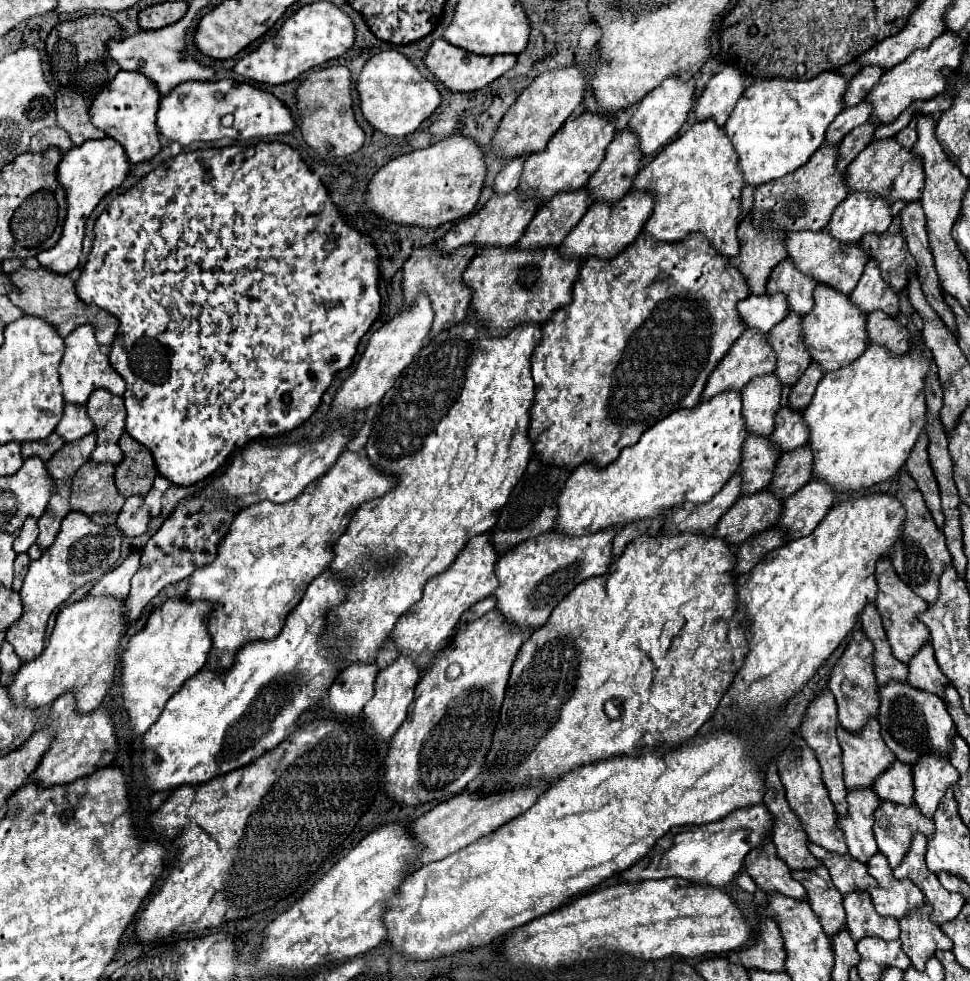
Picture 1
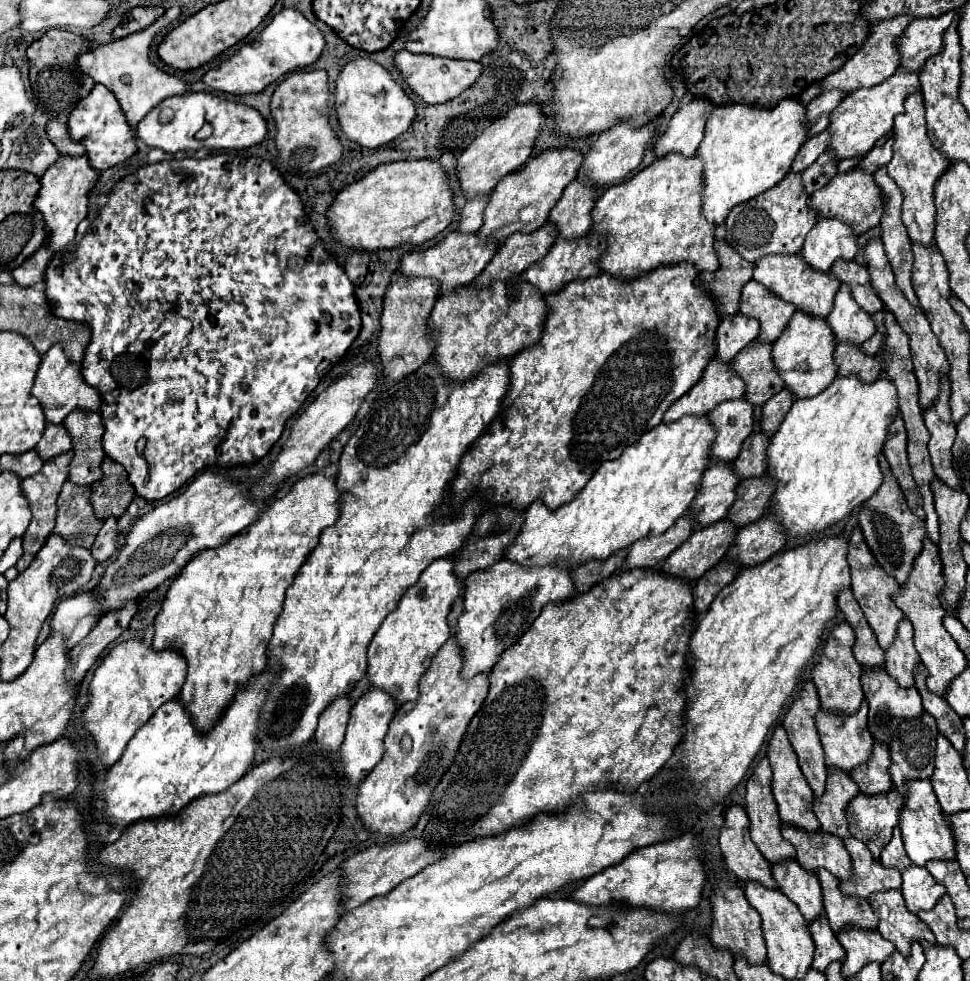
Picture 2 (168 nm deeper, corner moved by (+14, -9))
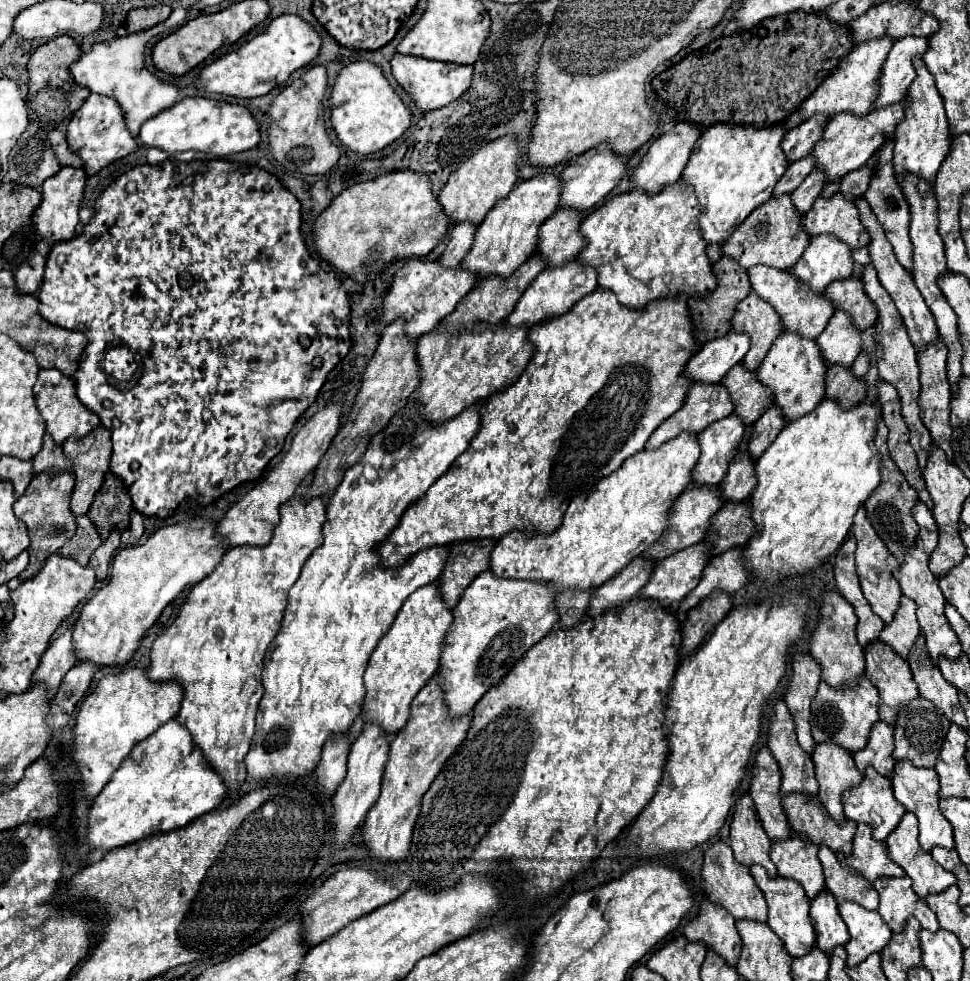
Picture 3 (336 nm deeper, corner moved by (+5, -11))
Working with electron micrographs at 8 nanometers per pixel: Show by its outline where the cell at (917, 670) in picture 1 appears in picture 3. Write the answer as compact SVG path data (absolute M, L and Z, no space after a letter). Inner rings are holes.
M902 596L894 622L884 626L880 640L884 644L888 644L900 658L908 660L908 654L910 654L912 646L916 644L918 636L920 636L920 628L918 628L918 620L916 620L916 604L910 598Z

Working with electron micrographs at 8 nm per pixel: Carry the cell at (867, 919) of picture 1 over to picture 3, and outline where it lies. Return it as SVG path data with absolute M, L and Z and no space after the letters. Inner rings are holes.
M820 846L818 858L824 868L826 888L834 894L838 904L850 900L864 906L866 910L878 910L878 892L872 884L868 884L868 880L858 876L858 872L840 866L838 856L830 848Z

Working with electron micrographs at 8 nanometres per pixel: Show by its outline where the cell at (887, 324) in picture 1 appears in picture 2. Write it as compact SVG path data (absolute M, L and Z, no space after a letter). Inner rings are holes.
M837 346L833 360L837 364L837 376L857 376L865 384L879 378L881 364L875 358L865 356L859 346Z

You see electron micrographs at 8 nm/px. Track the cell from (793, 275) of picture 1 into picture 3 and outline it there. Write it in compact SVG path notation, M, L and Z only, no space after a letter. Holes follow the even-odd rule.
M750 292L736 308L732 330L744 330L750 334L752 344L748 354L744 356L744 366L748 366L748 370L756 370L766 358L774 338L782 334L782 324L778 324L778 314L774 312L774 308L770 308L766 300Z

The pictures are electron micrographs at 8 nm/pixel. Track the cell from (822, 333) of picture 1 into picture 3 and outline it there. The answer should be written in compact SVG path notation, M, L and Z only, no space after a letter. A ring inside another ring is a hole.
M782 332L774 340L756 374L762 384L774 390L774 402L784 410L788 422L812 412L822 402L822 388L826 388L826 364L822 364L822 352L818 352L818 344L814 344L814 340L802 340L800 336Z

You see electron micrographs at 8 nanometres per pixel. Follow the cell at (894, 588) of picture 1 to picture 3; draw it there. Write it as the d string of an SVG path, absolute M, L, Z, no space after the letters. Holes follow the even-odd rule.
M860 508L856 512L852 532L854 532L856 540L858 540L858 548L856 548L856 572L860 576L860 586L862 586L864 598L872 606L872 612L878 614L884 620L884 624L890 624L894 620L894 612L898 610L898 604L900 604L900 598L902 598L900 586L898 586L898 582L894 578L894 570L898 570L898 562L888 552L888 548L884 546L884 542L878 538L878 534L872 528L872 524L866 520L864 508Z

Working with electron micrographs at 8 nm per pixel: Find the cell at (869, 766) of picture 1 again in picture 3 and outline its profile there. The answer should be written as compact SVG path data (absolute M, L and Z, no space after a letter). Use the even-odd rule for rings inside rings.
M866 676L860 678L856 688L846 688L846 690L836 690L836 688L830 688L828 684L820 682L818 694L812 700L812 716L810 716L814 740L832 742L832 744L848 750L850 754L858 752L860 748L866 748L870 728L878 722L878 712L876 712L878 700L880 700L878 690Z

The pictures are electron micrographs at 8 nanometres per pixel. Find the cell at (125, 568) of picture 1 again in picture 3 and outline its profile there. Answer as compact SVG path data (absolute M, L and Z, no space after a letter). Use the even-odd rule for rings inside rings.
M72 626L58 636L48 650L42 656L42 662L38 666L38 670L34 672L32 682L34 684L46 684L46 688L50 690L50 694L54 696L64 674L74 668L78 664L78 656L74 652L74 644L72 644Z

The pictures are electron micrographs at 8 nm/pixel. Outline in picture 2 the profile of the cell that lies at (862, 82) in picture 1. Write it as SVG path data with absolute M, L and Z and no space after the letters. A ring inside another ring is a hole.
M829 90L829 92L823 92L821 96L813 98L809 104L807 104L807 122L809 122L809 132L807 132L807 138L813 138L817 136L819 132L823 132L827 126L829 126L829 114L833 112L833 108L843 100L843 92L839 90Z

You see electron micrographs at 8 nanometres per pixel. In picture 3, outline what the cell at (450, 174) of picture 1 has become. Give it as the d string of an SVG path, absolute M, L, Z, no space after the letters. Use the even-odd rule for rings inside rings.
M398 170L390 174L382 174L376 180L358 182L338 194L332 204L318 216L314 222L314 240L320 258L336 266L340 272L348 274L350 278L366 284L374 272L380 272L390 262L400 258L422 258L436 248L450 226L450 218L444 214L438 198L432 194L430 178L420 172Z

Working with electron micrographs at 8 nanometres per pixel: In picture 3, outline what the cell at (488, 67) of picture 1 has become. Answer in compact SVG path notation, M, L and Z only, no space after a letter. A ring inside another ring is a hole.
M394 54L392 58L392 74L398 80L398 84L410 94L410 98L416 102L418 108L422 110L436 110L444 108L446 104L454 102L460 98L472 84L472 66L466 64L452 64L452 62L436 62L436 60L426 60L426 58L416 58L416 56L402 56Z

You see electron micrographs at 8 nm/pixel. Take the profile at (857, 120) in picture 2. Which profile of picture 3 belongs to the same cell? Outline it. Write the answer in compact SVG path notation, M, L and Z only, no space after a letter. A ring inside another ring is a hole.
M906 96L902 102L890 104L886 108L874 108L866 116L854 116L854 112L840 112L838 116L832 116L826 124L822 140L814 146L812 154L816 158L816 164L822 164L826 168L828 180L840 180L844 174L864 166L884 144L884 140L894 136L894 128L898 120L902 120L906 110Z

